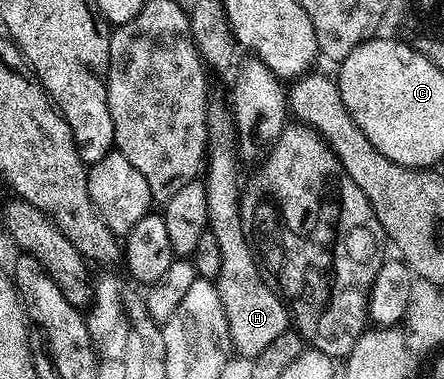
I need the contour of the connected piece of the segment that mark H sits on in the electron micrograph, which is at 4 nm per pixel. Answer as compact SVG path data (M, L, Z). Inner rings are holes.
M210 98L207 103L207 166L203 171L203 182L209 218L207 230L215 233L220 250L221 262L215 282L227 317L232 350L236 354L238 351L246 361L252 361L275 337L290 330L291 320L288 307L265 282L249 247L247 228L241 220L243 179L237 176L237 145L239 138L232 110L219 100Z

